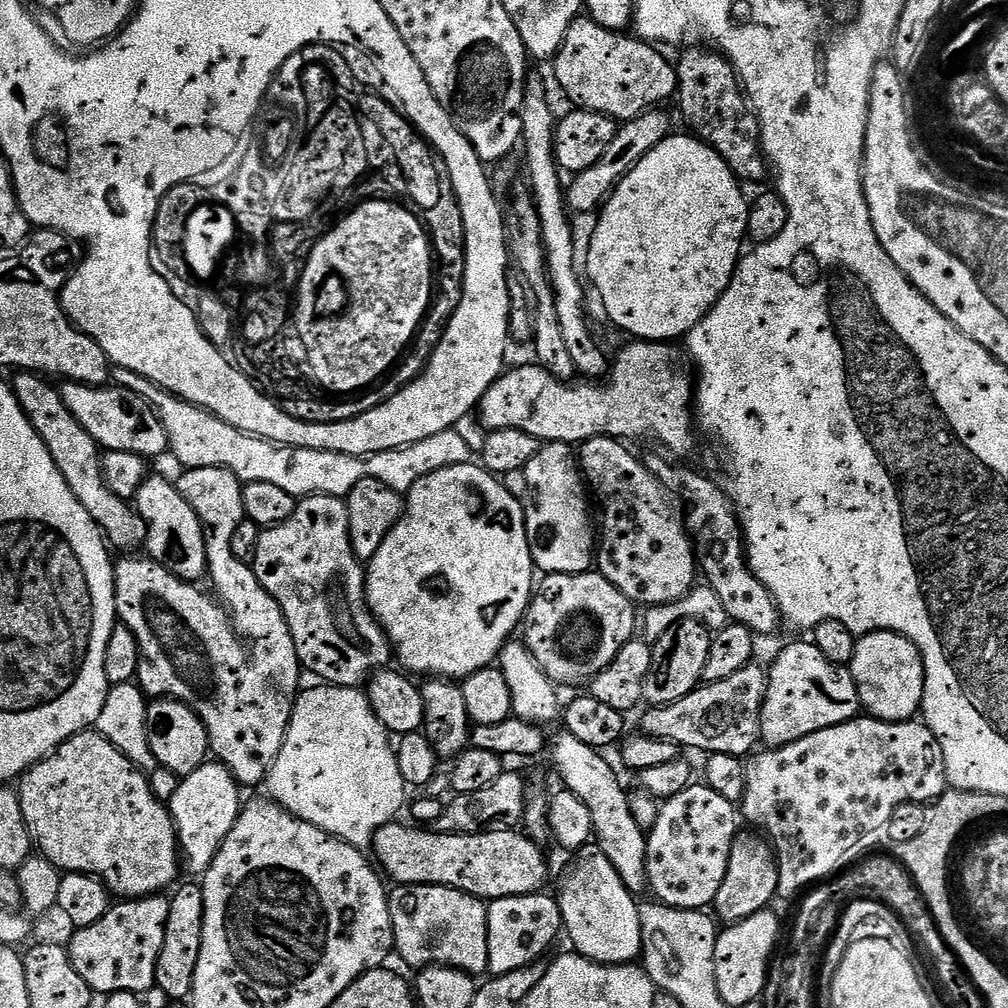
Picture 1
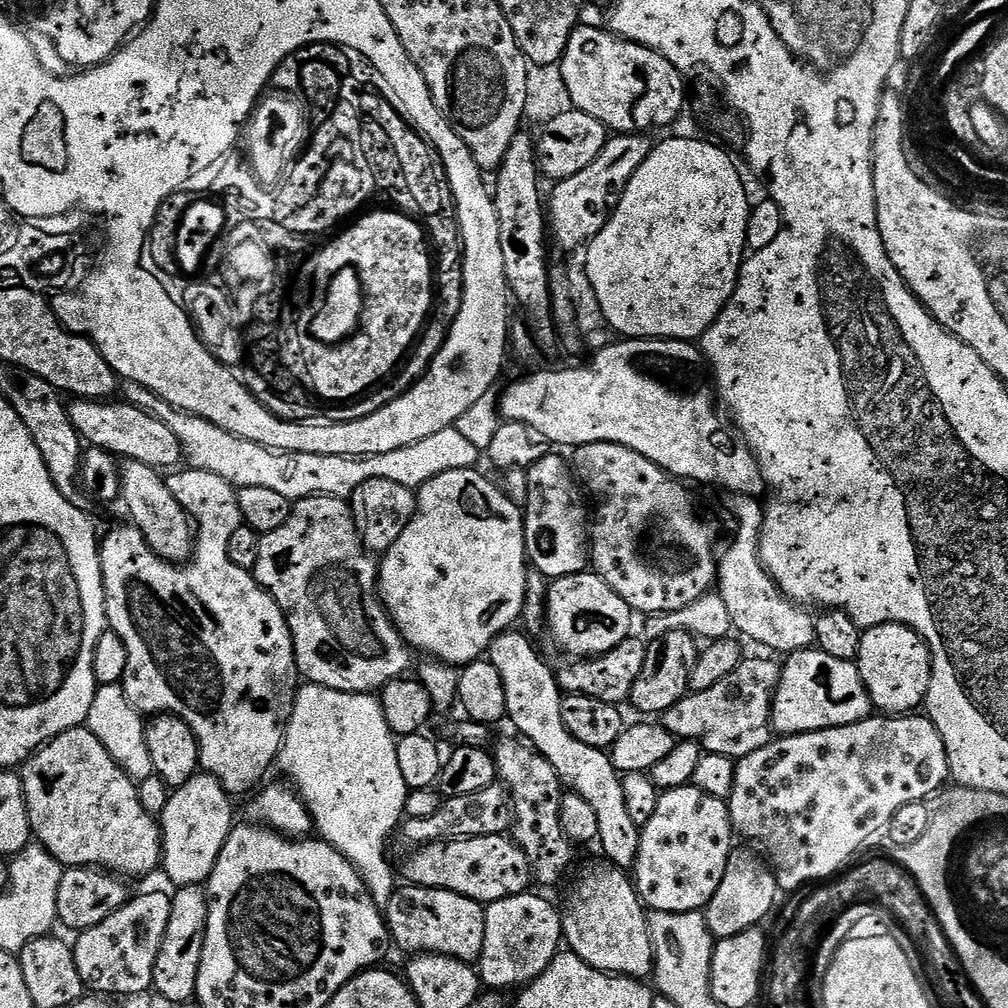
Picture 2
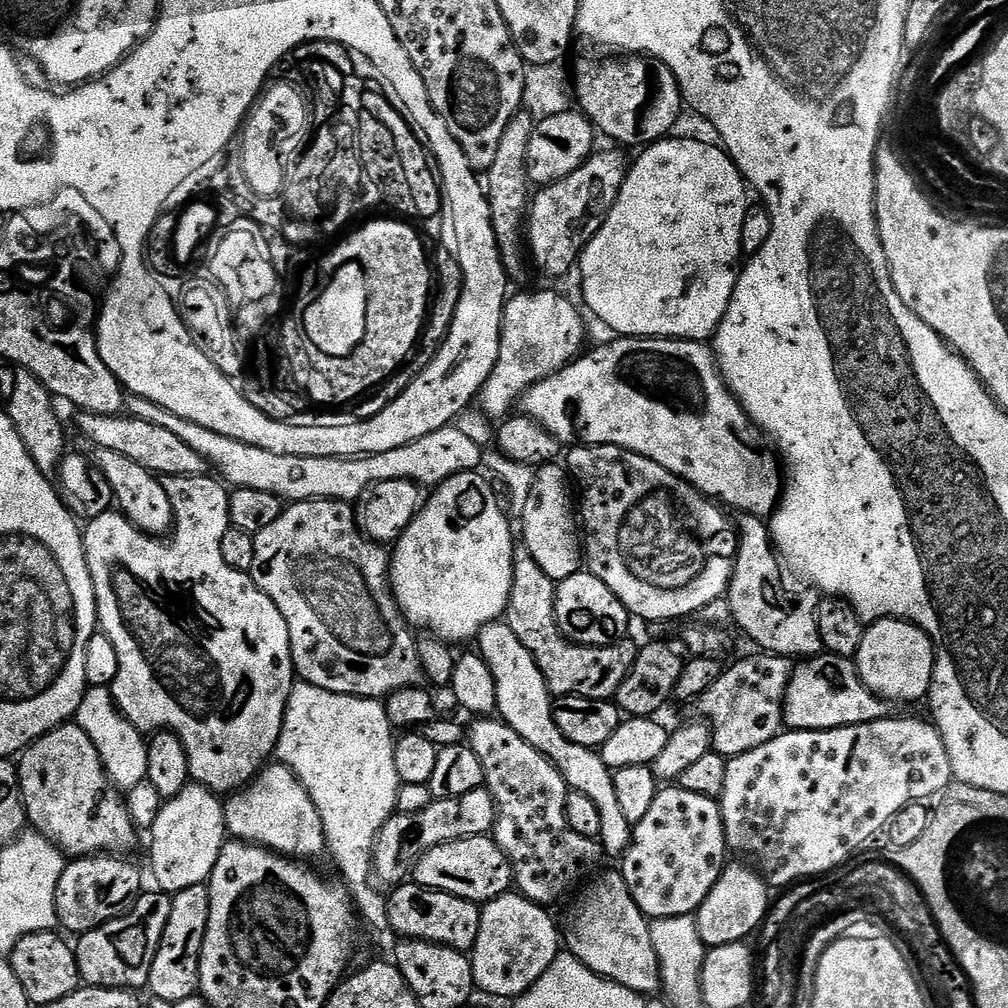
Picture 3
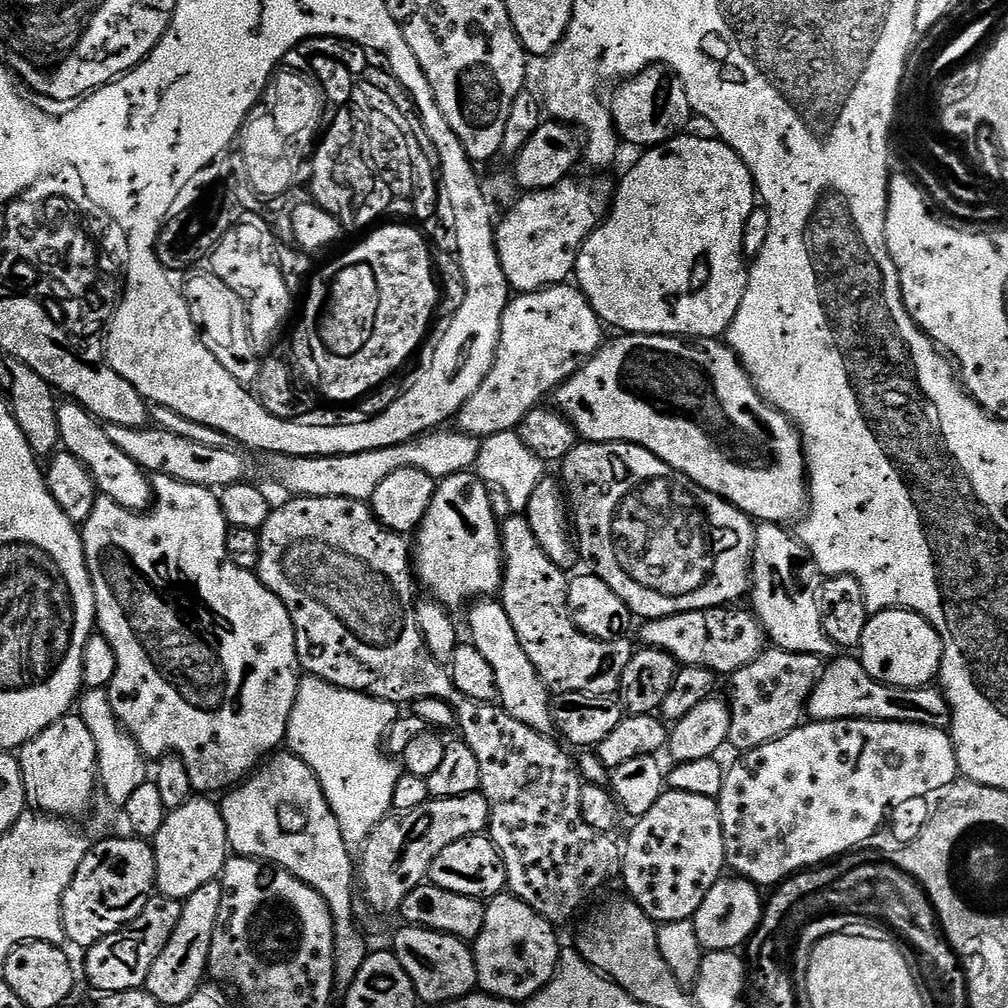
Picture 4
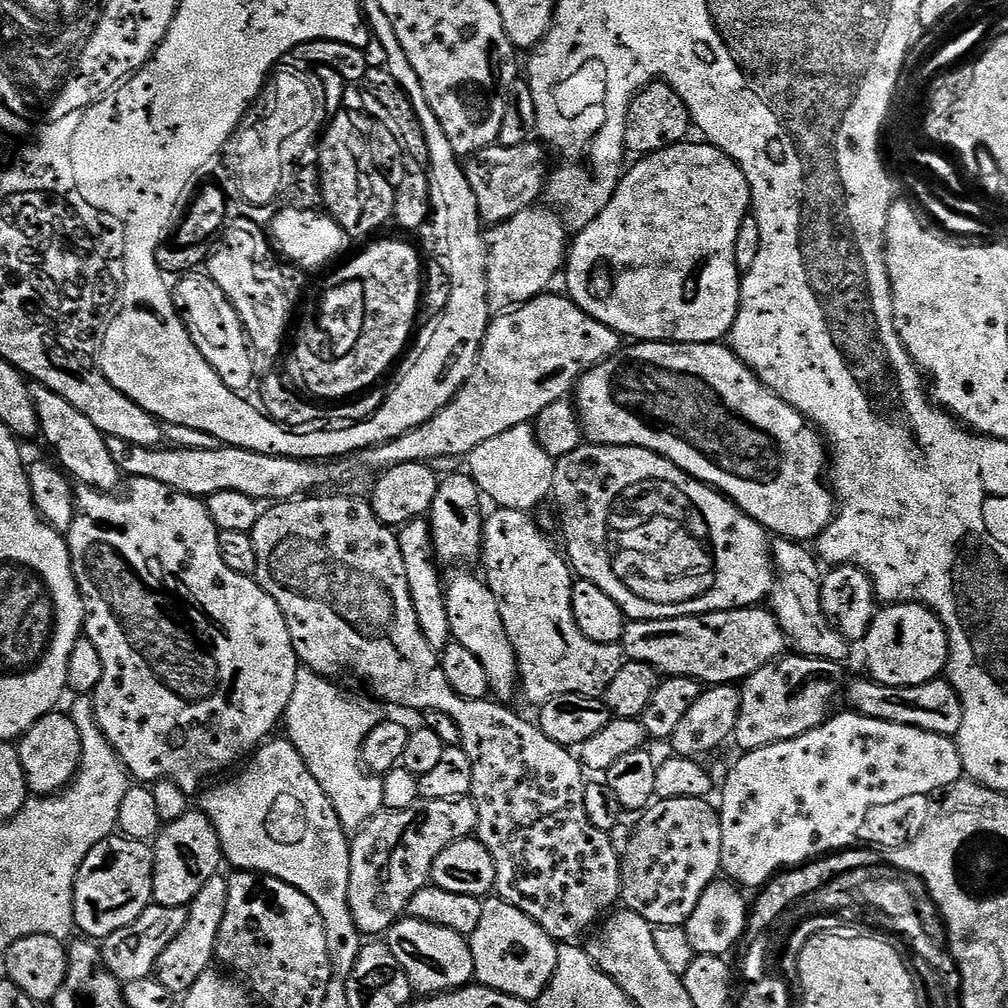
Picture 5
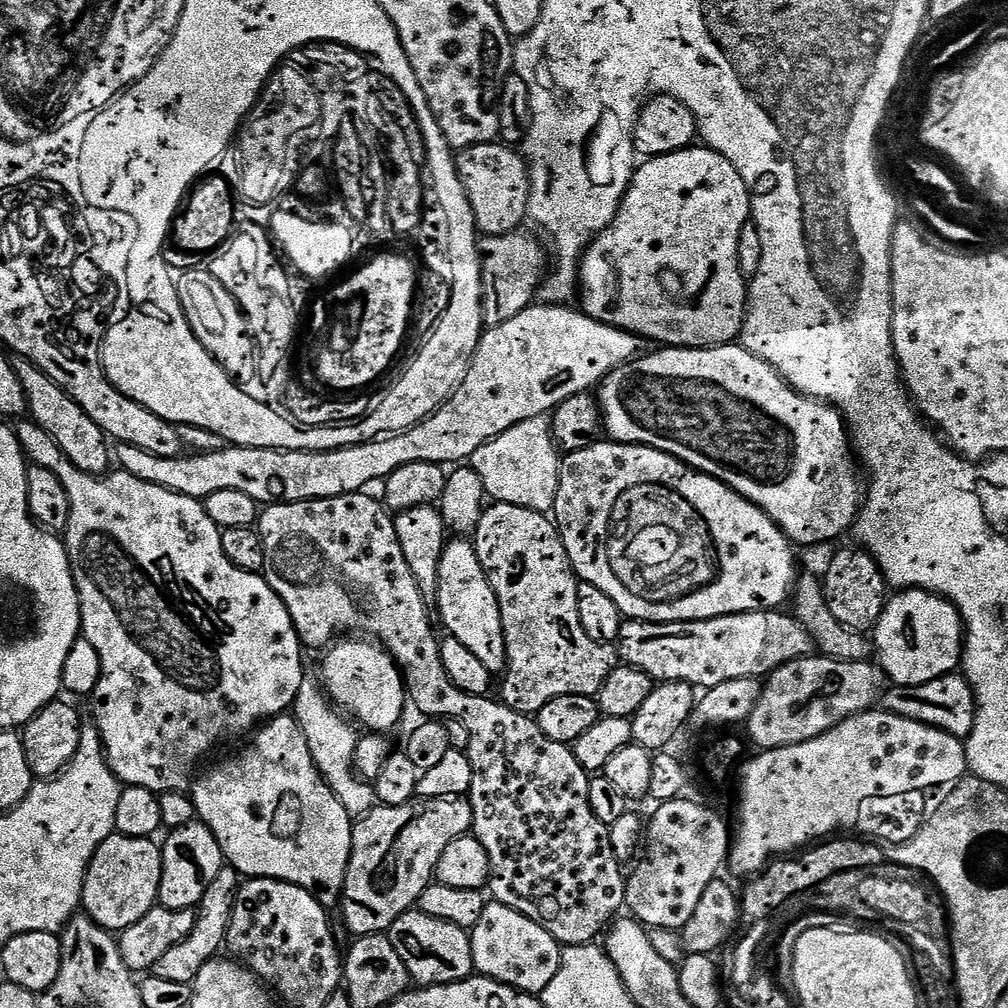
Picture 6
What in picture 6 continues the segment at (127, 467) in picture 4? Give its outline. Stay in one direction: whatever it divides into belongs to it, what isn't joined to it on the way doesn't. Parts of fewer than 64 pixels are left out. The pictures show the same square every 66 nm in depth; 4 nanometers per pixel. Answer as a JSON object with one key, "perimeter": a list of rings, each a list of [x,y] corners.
{"perimeter":[[[17,359],[14,364],[15,374],[24,395],[27,413],[33,423],[46,430],[52,441],[62,450],[70,463],[83,472],[92,475],[104,474],[109,471],[108,448],[104,431],[64,393],[60,387],[45,374],[40,372],[28,360]]]}

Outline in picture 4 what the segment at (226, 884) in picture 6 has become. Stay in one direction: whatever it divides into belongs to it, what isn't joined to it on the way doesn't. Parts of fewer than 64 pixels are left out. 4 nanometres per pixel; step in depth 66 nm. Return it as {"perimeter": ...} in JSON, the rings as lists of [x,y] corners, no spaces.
{"perimeter":[[[219,883],[198,886],[194,894],[184,899],[180,906],[180,917],[174,926],[174,934],[162,946],[154,966],[150,966],[147,989],[153,992],[161,1005],[176,1004],[183,1006],[191,996],[201,991],[203,980],[206,980],[210,942],[214,938],[214,926],[218,922],[218,910],[222,904],[222,892]]]}

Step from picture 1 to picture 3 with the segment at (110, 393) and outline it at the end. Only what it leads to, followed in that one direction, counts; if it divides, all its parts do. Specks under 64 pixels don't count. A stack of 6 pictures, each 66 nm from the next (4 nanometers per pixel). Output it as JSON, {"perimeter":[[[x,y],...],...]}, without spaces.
{"perimeter":[[[80,412],[77,417],[77,426],[92,446],[126,454],[126,458],[134,458],[138,466],[148,468],[153,474],[161,477],[202,476],[209,471],[208,461],[202,458],[202,454],[198,454],[198,450],[190,450],[190,446],[186,446],[182,438],[170,434],[170,430],[162,426],[154,426],[154,422],[146,422],[127,414],[103,416],[93,412]]]}

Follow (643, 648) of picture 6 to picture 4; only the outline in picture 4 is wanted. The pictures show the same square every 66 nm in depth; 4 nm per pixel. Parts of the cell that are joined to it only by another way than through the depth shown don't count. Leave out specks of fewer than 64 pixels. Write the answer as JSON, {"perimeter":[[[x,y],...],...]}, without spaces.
{"perimeter":[[[727,607],[707,608],[674,614],[657,620],[644,620],[640,628],[640,644],[646,648],[657,648],[675,658],[680,666],[700,666],[731,677],[733,672],[742,670],[760,653],[765,651],[764,628],[751,611],[728,612]]]}

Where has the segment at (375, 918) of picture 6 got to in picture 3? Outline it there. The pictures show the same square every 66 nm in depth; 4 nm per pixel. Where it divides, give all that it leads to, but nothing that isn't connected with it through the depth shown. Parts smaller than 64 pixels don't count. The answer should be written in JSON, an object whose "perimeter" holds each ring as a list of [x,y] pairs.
{"perimeter":[[[487,787],[470,790],[470,794],[462,794],[453,800],[433,800],[426,810],[396,812],[377,834],[372,864],[375,879],[381,885],[399,886],[413,875],[417,862],[434,850],[434,846],[489,835],[496,827],[496,820],[497,805]]]}

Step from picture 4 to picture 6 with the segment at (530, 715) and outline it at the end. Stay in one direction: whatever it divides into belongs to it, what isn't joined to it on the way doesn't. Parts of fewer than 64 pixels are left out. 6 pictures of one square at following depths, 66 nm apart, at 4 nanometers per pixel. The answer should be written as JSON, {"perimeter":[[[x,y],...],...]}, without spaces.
{"perimeter":[[[452,538],[445,543],[444,553],[438,562],[436,578],[436,608],[440,611],[440,620],[451,639],[462,642],[466,650],[471,650],[493,674],[503,673],[506,667],[504,659],[504,631],[498,610],[498,598],[482,570],[482,562],[476,557],[476,546],[468,538]]]}

